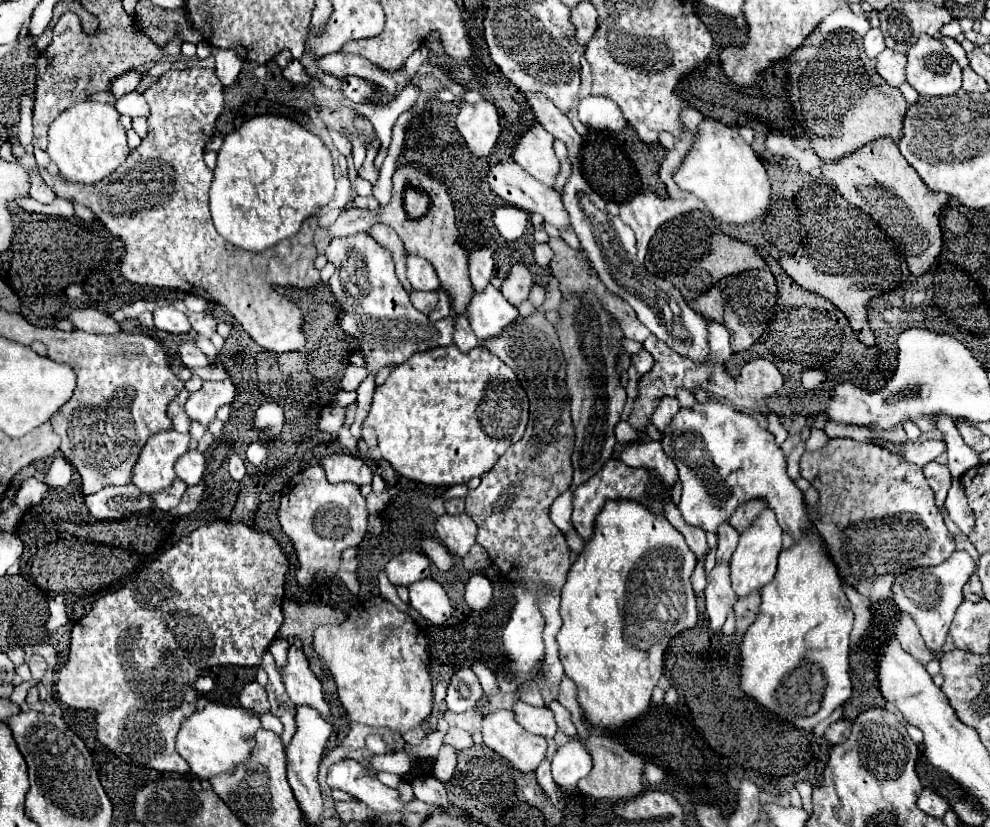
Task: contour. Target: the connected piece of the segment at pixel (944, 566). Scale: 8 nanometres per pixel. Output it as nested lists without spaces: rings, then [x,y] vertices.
[[[954,552],[946,562],[930,568],[912,568],[906,574],[900,574],[892,586],[894,602],[898,608],[914,618],[920,628],[920,634],[926,646],[936,654],[942,656],[942,646],[948,636],[948,628],[952,624],[956,608],[962,604],[962,588],[974,574],[974,560],[968,552]]]

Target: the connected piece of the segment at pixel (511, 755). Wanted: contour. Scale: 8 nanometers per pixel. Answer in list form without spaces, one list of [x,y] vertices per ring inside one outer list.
[[[496,710],[482,720],[484,744],[510,760],[520,772],[534,772],[546,758],[546,740],[530,734],[516,720],[512,710]]]

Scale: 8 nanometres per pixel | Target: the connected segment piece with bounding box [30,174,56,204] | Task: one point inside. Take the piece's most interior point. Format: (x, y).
(39, 191)

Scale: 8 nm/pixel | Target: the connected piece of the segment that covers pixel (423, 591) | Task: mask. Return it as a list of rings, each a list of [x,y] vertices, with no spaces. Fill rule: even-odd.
[[[432,578],[414,582],[410,588],[410,606],[432,626],[442,626],[452,618],[452,604],[446,590]]]

